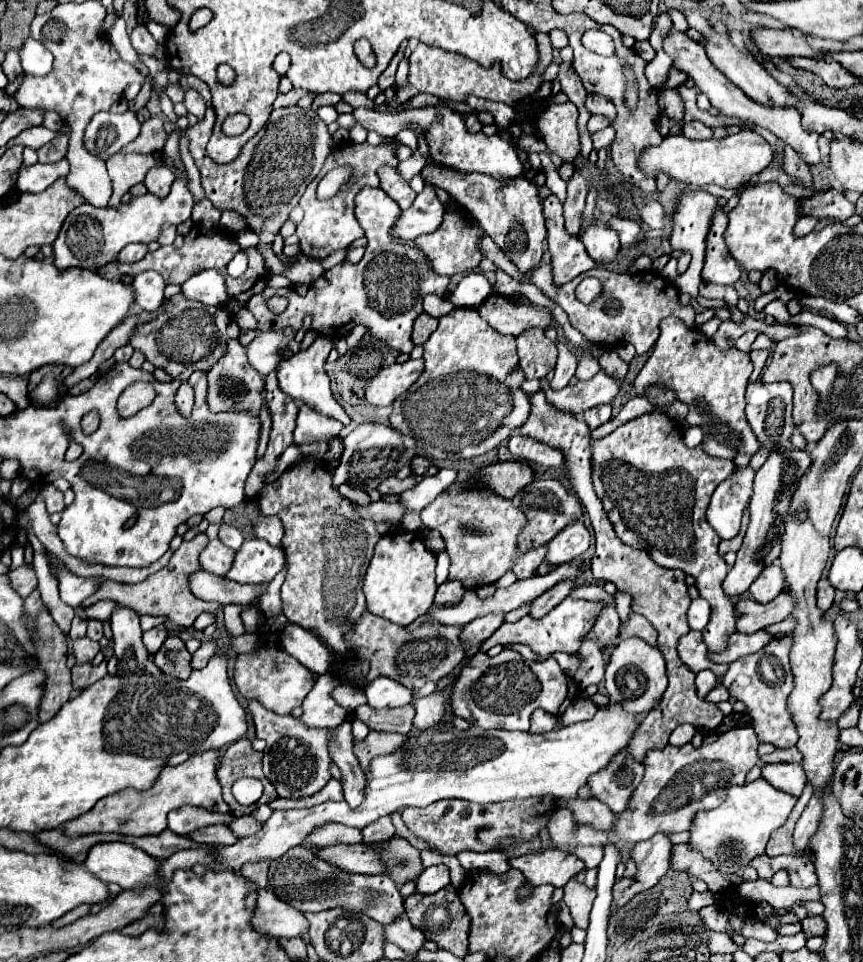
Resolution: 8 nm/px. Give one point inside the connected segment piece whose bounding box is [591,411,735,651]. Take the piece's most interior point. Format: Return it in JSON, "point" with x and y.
{"point":[652,487]}

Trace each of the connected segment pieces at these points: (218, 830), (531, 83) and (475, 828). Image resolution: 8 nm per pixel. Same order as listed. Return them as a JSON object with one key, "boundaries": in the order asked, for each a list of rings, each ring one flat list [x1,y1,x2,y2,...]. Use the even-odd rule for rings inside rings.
{"boundaries":[[[207,825,203,829,193,831,189,839,193,839,195,843,217,843,217,845,233,845,233,841,237,841,237,837,229,833,229,827,225,825]],[[533,31,533,37,537,41,539,61,537,61,535,71,521,81,511,81,505,75,501,75,499,69,495,69,495,67,485,69,479,63,475,63,475,61,471,61,463,55,451,53,451,51,445,51,445,49,439,49,439,47,417,45,415,51,411,53,411,57,409,57,409,75,407,75,405,83,401,85,401,91,397,91,397,99,403,103,409,97,413,97,415,93,431,93,431,95,437,95,441,99,463,101,465,95,477,95,481,99,507,103,507,105,517,109,520,105,530,101,531,97,537,93,537,89,543,83,543,73,545,73,547,65,553,61,553,47,549,43,549,35]],[[529,797,525,801,505,801,493,805,473,805,471,801,439,801,429,807,409,807,403,811,405,825,421,839,435,845,443,855,457,855,463,849,471,851,493,851,495,845,505,837,531,839,547,827,549,813,553,811,555,799,551,797]]]}

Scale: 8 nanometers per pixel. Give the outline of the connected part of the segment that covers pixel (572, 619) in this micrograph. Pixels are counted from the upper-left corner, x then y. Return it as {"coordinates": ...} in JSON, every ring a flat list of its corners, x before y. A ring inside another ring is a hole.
{"coordinates":[[565,599,559,603,551,613,547,613,541,621,533,621,531,617,523,617,517,623,503,623,481,647,481,651,489,651,493,645,505,645,505,643,523,643,527,645,535,655,537,661,549,659,553,653,577,653,581,647,581,639,591,631,595,625,599,613,603,611,603,601,571,601]]}

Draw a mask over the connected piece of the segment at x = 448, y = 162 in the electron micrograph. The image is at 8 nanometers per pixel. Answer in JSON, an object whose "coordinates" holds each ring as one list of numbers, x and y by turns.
{"coordinates":[[435,105,435,109,437,109,437,119,425,131,429,155,433,161,457,169,461,173,485,173,491,175,493,179,515,179,523,175,523,163,519,161,513,145,503,141,499,135,491,135,491,137,487,137,485,133,473,135,465,129,463,115,443,105]]}

